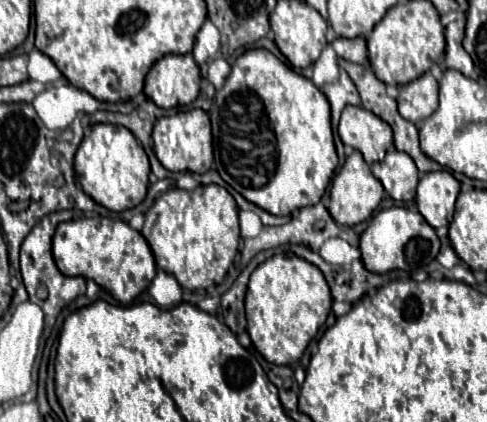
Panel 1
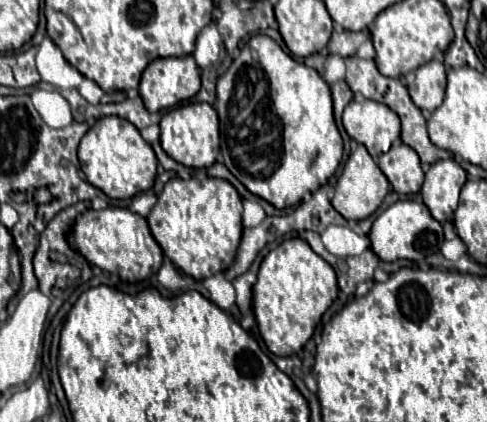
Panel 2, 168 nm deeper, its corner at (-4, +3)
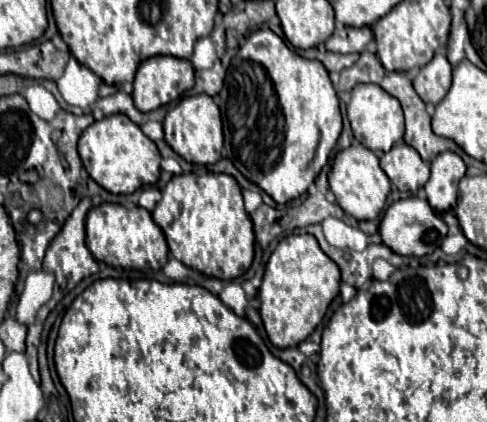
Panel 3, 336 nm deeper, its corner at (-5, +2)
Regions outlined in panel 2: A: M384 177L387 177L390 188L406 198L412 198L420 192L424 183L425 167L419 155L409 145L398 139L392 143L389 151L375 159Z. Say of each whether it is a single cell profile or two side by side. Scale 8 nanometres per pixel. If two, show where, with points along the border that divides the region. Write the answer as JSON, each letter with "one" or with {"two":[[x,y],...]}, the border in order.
{"A":"one"}

